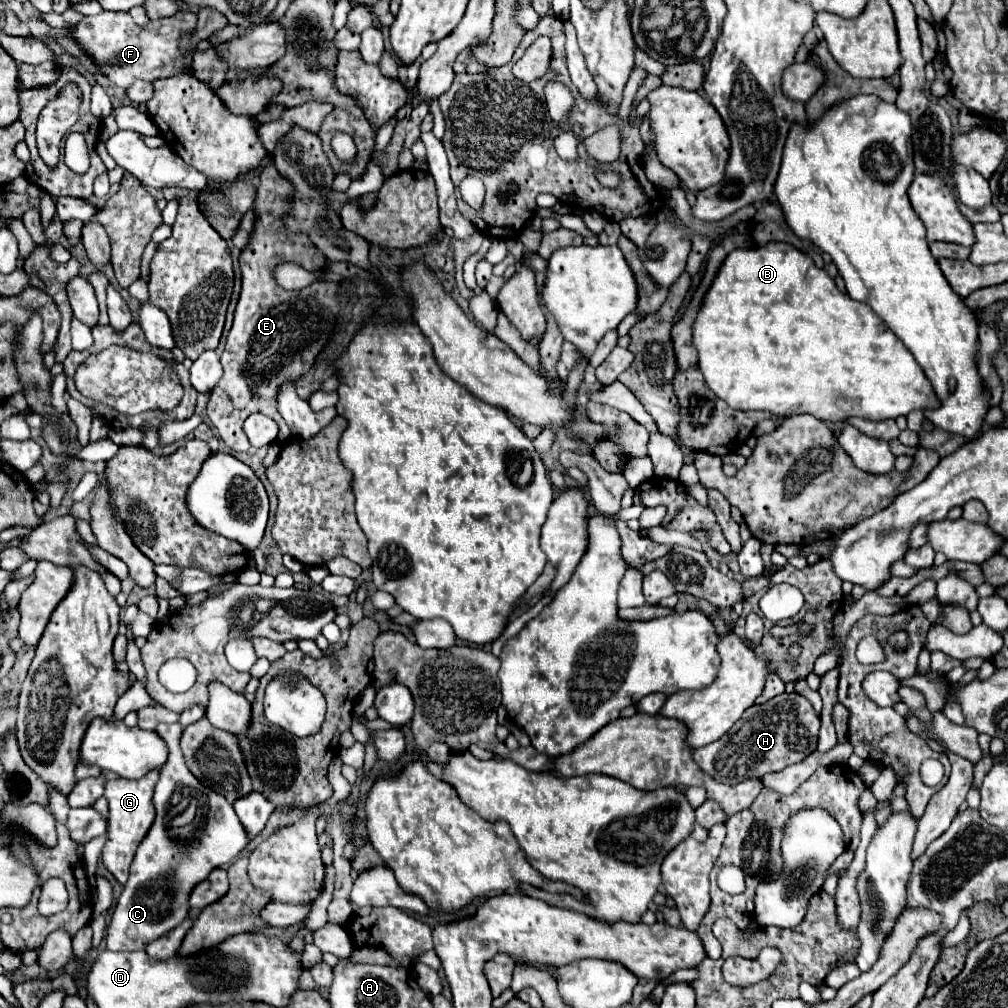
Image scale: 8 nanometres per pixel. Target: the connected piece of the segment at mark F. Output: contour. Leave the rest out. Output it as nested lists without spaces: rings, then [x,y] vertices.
[[[101,12],[97,16],[81,18],[69,28],[71,38],[85,50],[85,54],[101,68],[101,72],[119,88],[129,88],[135,80],[157,80],[181,72],[183,56],[179,52],[179,38],[183,32],[195,28],[197,16],[193,12],[177,12],[169,18],[151,20],[145,26],[133,22],[129,12]]]

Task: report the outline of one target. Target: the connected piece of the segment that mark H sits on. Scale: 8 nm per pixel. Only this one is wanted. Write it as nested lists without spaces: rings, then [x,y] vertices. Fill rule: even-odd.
[[[783,692],[763,706],[755,704],[747,708],[741,720],[721,740],[693,750],[693,760],[713,780],[721,784],[739,784],[745,778],[761,778],[767,772],[779,772],[815,752],[819,726],[819,716],[801,694]]]

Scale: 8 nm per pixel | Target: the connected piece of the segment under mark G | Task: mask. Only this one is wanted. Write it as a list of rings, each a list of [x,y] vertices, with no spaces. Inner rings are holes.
[[[151,770],[141,780],[117,778],[117,780],[107,780],[105,784],[105,798],[109,802],[109,828],[107,828],[107,842],[103,848],[103,864],[121,886],[125,886],[129,878],[129,866],[135,858],[137,846],[141,844],[141,840],[145,838],[147,830],[155,820],[155,806],[151,798],[153,798],[153,788],[157,784],[157,778],[159,772]]]

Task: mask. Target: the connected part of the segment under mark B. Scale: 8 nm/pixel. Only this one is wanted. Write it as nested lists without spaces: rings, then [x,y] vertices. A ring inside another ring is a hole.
[[[771,242],[763,248],[751,248],[751,250],[737,248],[725,258],[697,314],[693,326],[693,344],[699,352],[699,368],[705,376],[707,386],[735,410],[767,410],[779,418],[787,418],[795,414],[811,414],[823,422],[839,422],[851,416],[859,416],[867,420],[889,420],[889,418],[895,420],[899,416],[907,416],[911,410],[927,410],[939,406],[939,398],[933,392],[931,382],[927,380],[923,370],[917,366],[913,354],[903,346],[903,342],[899,342],[899,338],[885,326],[885,322],[881,322],[881,318],[867,304],[855,302],[847,294],[839,292],[833,278],[825,270],[817,268],[811,256],[783,242]]]

